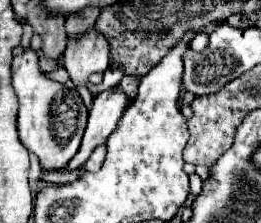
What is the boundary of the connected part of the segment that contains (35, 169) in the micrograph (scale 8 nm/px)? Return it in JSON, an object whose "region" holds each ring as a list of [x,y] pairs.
{"region":[[[29,153],[30,169],[29,169],[29,185],[33,191],[39,189],[39,175],[41,175],[41,167],[37,156]]]}

